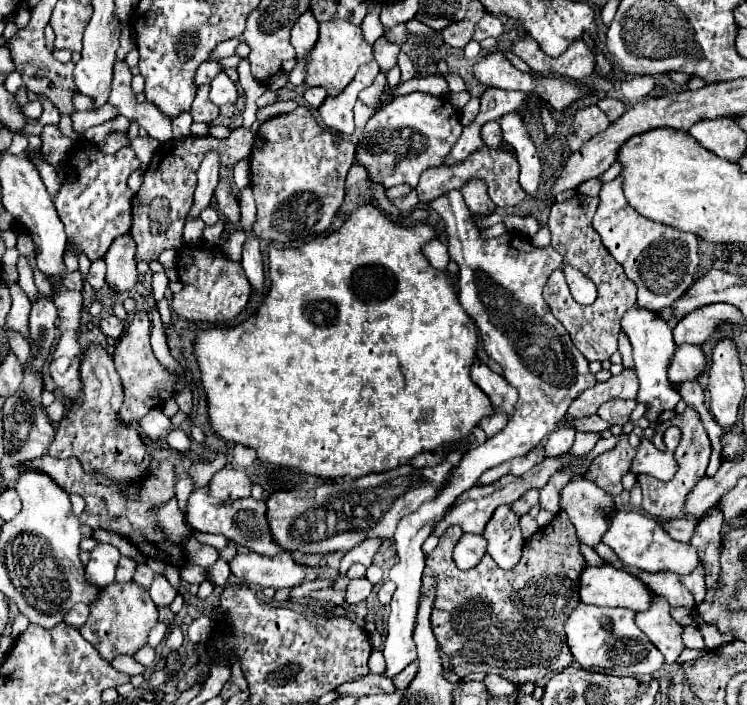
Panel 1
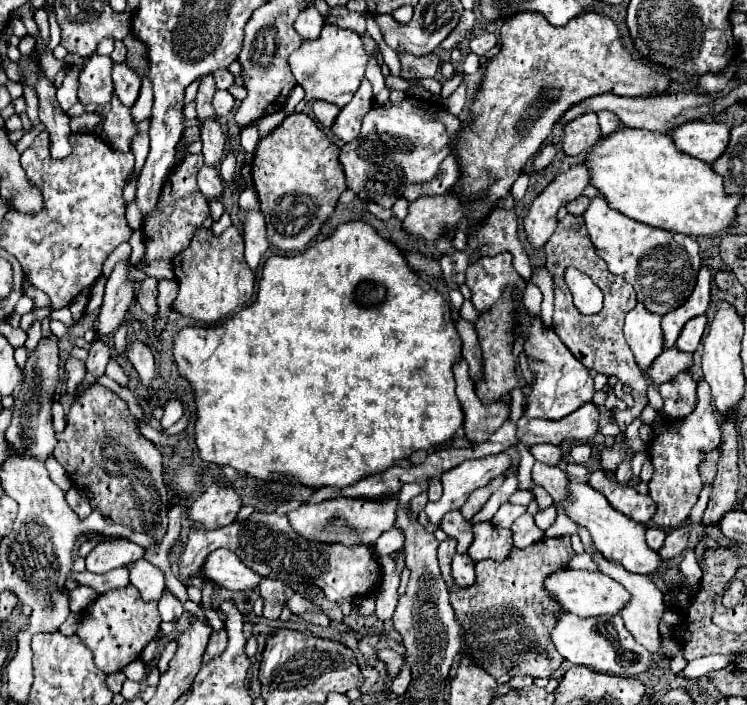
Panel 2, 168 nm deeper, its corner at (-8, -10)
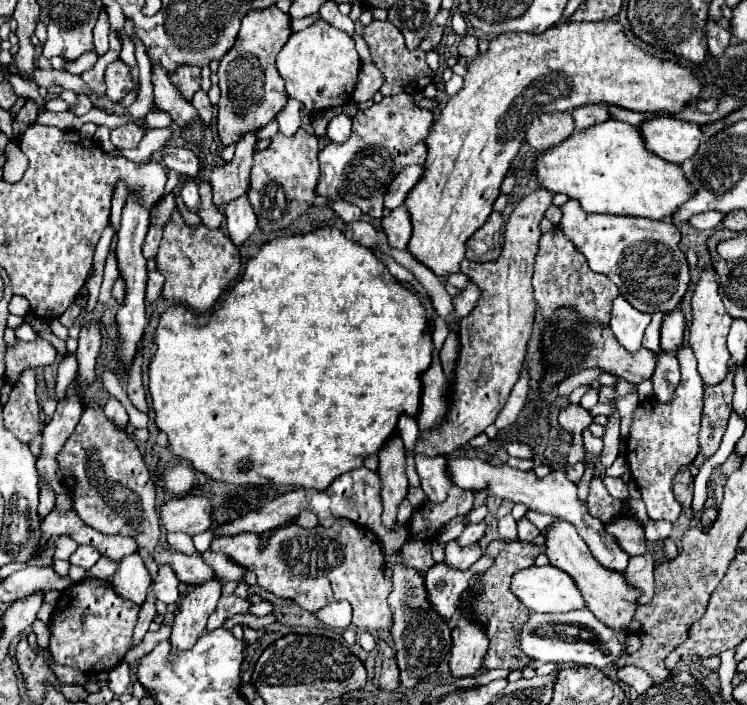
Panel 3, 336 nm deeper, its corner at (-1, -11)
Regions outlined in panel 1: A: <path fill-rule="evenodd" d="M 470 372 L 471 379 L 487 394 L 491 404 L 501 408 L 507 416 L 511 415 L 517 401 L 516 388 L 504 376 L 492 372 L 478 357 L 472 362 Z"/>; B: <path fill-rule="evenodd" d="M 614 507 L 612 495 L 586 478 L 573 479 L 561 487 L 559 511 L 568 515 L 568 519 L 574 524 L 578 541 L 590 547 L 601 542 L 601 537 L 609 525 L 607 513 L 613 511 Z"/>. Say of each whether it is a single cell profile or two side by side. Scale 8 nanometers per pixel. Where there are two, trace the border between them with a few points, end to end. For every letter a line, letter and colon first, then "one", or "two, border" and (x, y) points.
A: one
B: one

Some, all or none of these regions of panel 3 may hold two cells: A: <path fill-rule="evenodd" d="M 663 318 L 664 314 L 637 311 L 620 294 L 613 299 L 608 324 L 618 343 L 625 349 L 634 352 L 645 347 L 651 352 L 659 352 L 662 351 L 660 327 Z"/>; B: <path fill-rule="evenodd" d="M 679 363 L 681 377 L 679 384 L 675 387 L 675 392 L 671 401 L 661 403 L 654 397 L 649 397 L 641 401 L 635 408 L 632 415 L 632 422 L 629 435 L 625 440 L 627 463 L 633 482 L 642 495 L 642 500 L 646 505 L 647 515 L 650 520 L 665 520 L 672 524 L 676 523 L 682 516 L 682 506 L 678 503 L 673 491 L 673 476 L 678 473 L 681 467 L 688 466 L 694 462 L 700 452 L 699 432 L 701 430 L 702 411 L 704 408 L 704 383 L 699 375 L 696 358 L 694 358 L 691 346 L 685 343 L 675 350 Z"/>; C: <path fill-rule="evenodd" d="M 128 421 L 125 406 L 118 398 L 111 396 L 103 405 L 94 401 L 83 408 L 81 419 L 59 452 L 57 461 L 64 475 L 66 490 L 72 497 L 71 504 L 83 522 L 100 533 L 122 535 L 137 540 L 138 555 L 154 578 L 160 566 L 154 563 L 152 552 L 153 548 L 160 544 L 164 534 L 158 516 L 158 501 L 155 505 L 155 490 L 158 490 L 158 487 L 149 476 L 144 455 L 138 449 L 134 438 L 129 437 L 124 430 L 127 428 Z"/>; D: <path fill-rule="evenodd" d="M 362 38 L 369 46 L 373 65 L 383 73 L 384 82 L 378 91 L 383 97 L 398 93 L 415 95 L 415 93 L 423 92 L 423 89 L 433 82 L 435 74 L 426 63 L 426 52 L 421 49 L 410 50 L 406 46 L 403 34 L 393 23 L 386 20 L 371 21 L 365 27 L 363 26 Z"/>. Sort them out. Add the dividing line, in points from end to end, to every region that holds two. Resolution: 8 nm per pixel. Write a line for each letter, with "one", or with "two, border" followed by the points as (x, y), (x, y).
A: two, border (652, 314), (643, 332), (642, 346)
B: one
C: two, border (102, 405), (102, 412), (123, 430)
D: one

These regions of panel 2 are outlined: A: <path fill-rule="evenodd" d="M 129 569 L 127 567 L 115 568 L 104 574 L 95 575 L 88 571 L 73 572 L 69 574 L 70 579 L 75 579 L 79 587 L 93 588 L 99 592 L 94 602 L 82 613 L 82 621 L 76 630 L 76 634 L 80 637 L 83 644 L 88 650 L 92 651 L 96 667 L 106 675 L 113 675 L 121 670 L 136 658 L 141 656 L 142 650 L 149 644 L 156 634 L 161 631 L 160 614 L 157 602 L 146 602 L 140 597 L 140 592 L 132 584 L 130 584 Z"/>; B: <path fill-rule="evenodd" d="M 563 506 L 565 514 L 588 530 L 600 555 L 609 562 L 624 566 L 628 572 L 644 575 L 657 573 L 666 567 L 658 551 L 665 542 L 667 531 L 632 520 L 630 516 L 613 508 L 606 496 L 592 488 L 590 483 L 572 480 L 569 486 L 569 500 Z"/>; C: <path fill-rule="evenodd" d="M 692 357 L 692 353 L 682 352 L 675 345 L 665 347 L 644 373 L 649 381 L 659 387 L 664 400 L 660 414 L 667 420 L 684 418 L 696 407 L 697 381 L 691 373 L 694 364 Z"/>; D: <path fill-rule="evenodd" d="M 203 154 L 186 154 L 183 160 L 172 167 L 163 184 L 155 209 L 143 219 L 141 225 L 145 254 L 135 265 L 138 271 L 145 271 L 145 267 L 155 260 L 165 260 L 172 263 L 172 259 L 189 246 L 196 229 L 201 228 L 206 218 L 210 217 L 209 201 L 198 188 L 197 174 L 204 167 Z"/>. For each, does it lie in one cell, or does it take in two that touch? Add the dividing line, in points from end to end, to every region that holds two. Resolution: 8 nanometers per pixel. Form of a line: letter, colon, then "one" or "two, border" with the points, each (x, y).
A: two, border (130, 584), (110, 589), (100, 594)
B: two, border (648, 526), (644, 530), (644, 540), (657, 551)
C: two, border (690, 372), (680, 372), (670, 380), (662, 383), (659, 387)
D: one

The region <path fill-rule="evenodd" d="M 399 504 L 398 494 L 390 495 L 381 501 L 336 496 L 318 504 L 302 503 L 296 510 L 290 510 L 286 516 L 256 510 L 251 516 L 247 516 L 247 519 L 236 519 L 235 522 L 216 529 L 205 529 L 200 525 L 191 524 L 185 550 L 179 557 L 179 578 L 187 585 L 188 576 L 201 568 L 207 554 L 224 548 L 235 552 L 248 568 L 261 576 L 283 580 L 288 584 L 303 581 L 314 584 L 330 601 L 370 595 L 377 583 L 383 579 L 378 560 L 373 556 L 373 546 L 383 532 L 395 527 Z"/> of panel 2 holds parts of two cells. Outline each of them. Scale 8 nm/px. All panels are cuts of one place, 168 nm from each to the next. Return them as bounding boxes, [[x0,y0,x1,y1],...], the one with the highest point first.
[[286,494,399,547],[179,510,383,601]]

